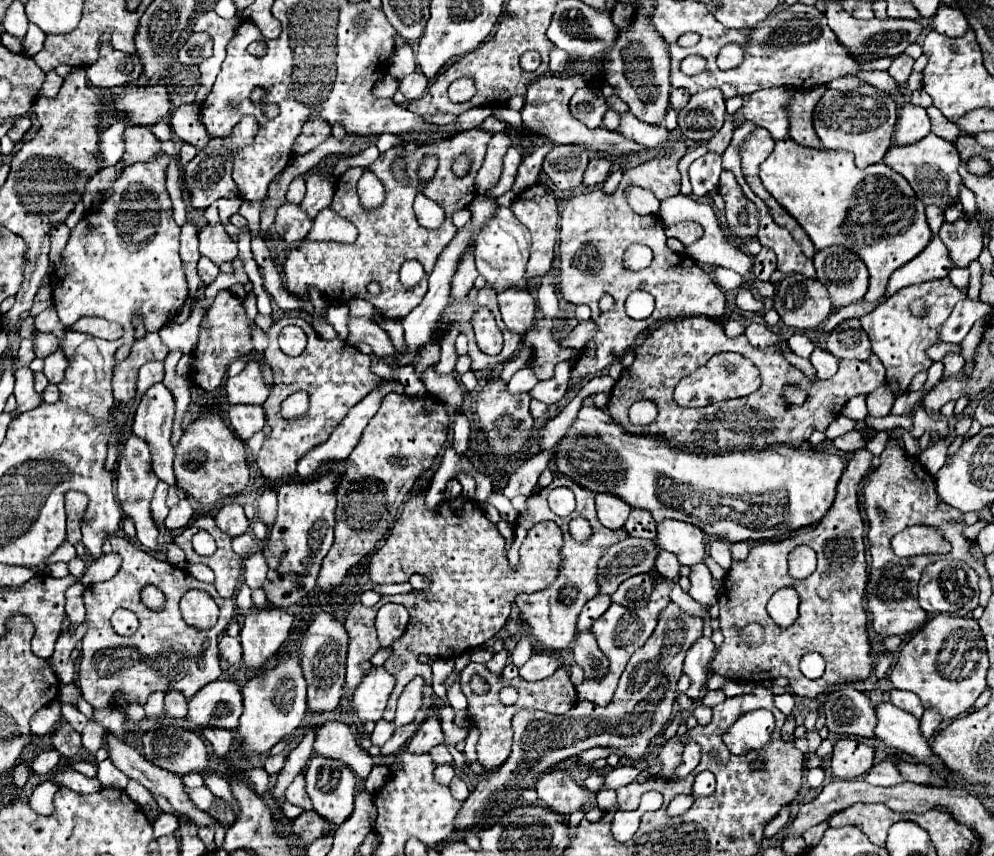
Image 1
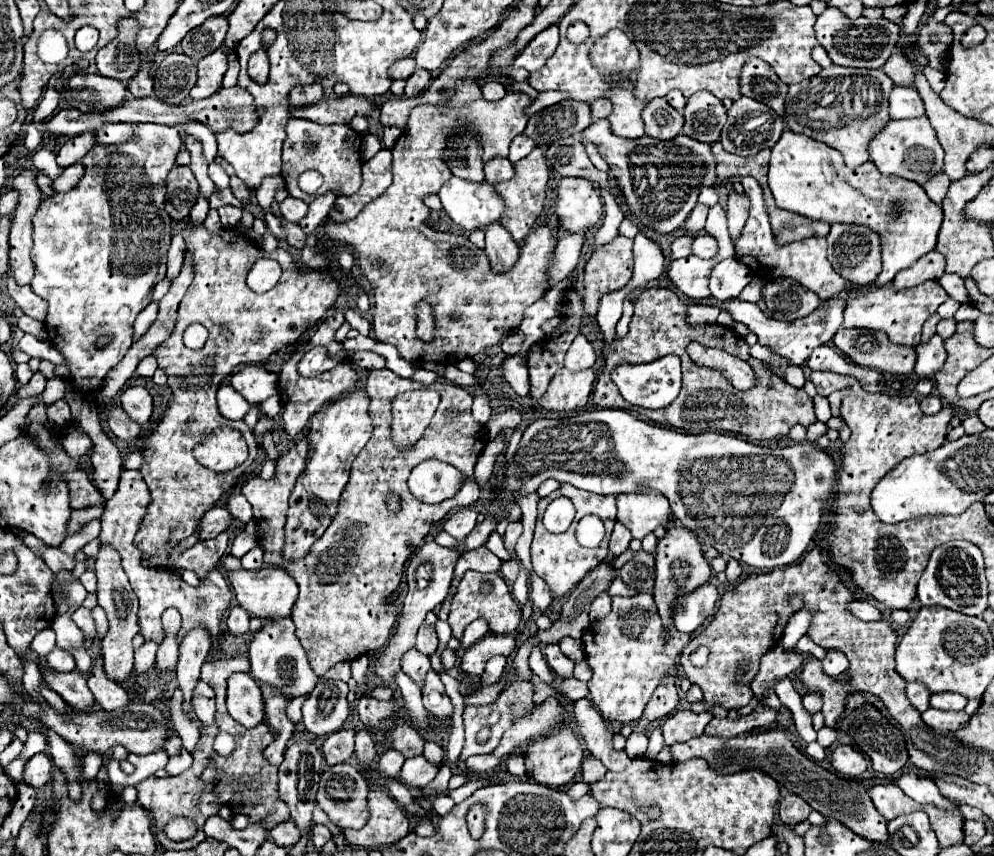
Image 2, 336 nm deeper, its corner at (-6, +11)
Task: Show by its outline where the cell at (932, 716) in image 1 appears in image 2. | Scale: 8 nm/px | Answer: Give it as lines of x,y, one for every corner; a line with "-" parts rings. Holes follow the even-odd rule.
934,693
930,699
930,707
942,709
942,711
962,711
966,703
968,699
958,693

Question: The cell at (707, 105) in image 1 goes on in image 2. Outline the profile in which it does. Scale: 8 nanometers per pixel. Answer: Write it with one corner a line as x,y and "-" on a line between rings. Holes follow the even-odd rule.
698,91
686,101
684,117
684,135
712,145
720,139
720,131
726,123
726,107
712,93

